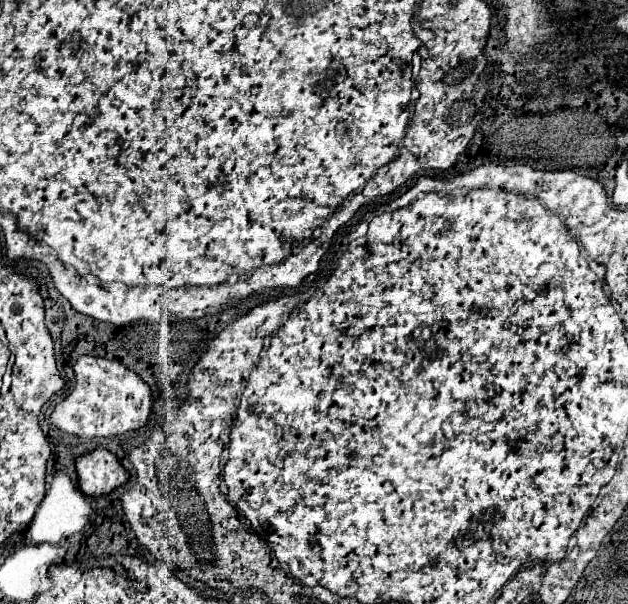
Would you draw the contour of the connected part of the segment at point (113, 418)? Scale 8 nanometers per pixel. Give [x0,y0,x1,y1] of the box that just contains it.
[51,356,155,438]

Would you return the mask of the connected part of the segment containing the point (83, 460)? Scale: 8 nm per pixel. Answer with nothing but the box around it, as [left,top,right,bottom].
[75,450,129,496]

